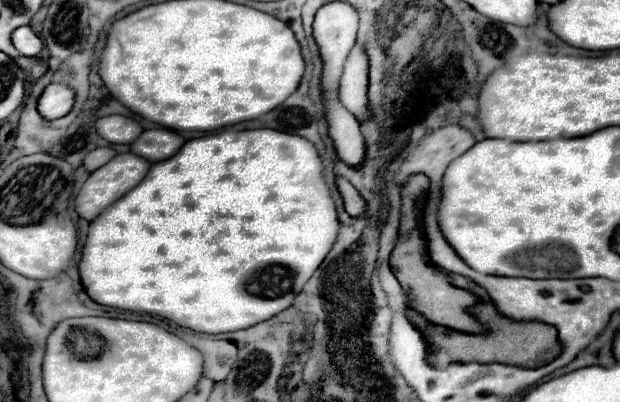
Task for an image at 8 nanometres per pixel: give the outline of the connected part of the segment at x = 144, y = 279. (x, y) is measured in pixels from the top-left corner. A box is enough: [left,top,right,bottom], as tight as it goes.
[78,128,338,334]

